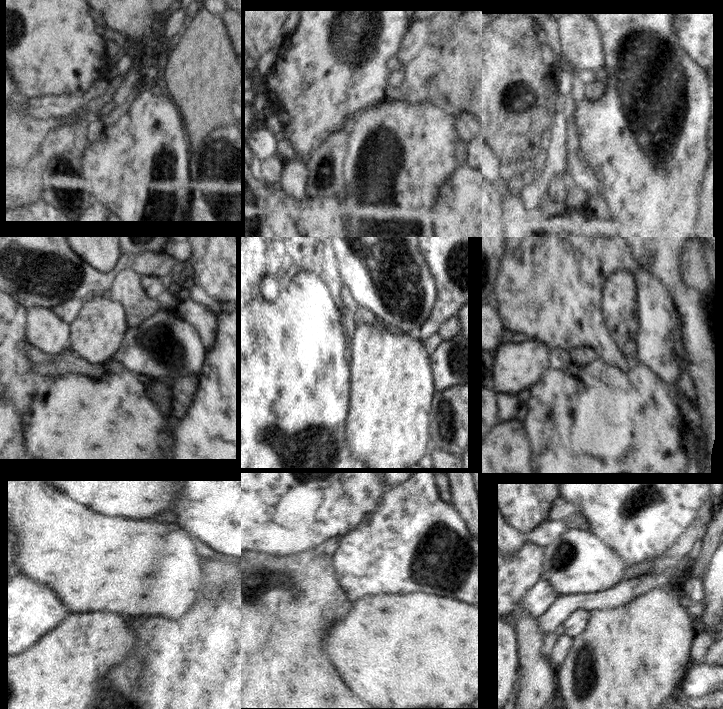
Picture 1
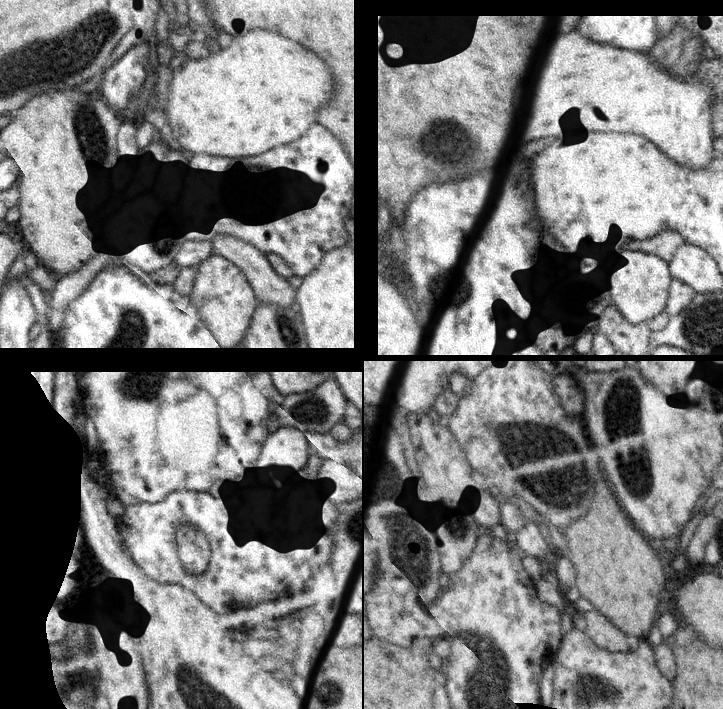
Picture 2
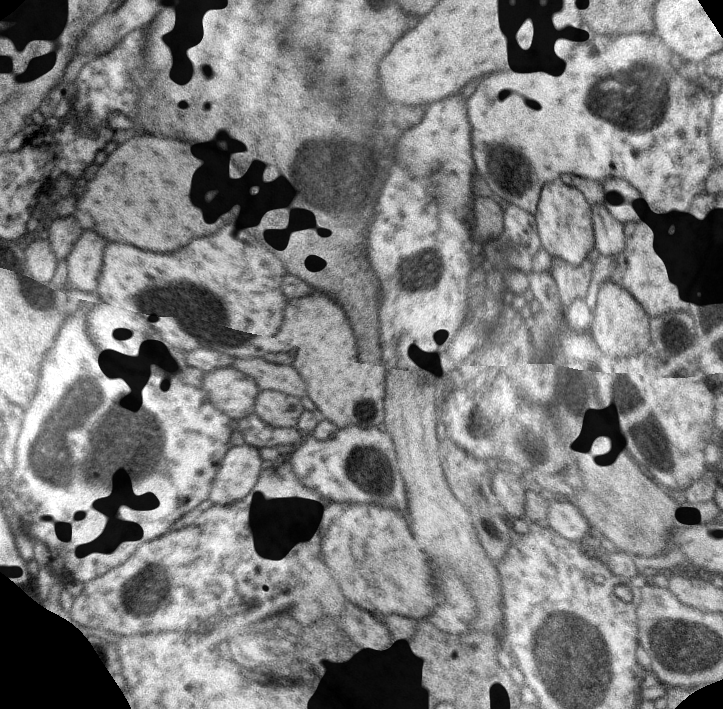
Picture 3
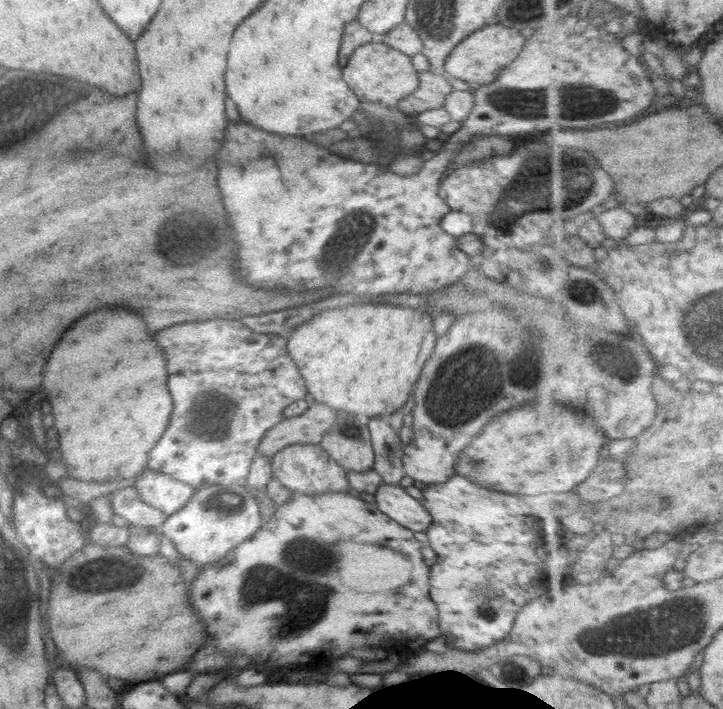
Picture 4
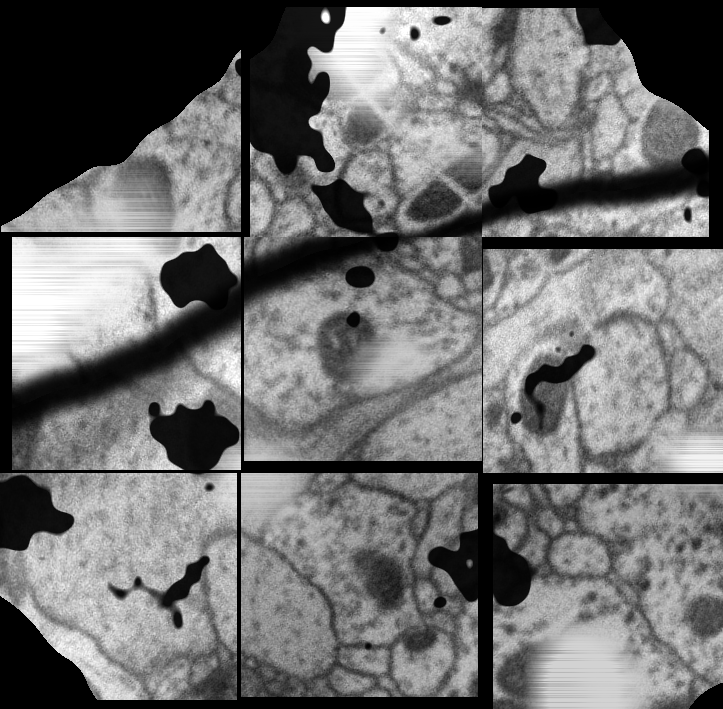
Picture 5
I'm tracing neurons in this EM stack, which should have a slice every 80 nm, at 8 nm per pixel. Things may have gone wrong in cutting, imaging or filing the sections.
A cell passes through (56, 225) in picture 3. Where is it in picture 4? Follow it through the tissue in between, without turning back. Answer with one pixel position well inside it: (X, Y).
(123, 501)

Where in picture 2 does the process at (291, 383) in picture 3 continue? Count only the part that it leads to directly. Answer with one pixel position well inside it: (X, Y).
(268, 287)

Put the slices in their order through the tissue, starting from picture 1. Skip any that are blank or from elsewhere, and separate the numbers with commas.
1, 2, 4, 5, 3

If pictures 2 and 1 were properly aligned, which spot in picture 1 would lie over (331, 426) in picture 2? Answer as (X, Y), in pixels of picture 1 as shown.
(450, 344)

